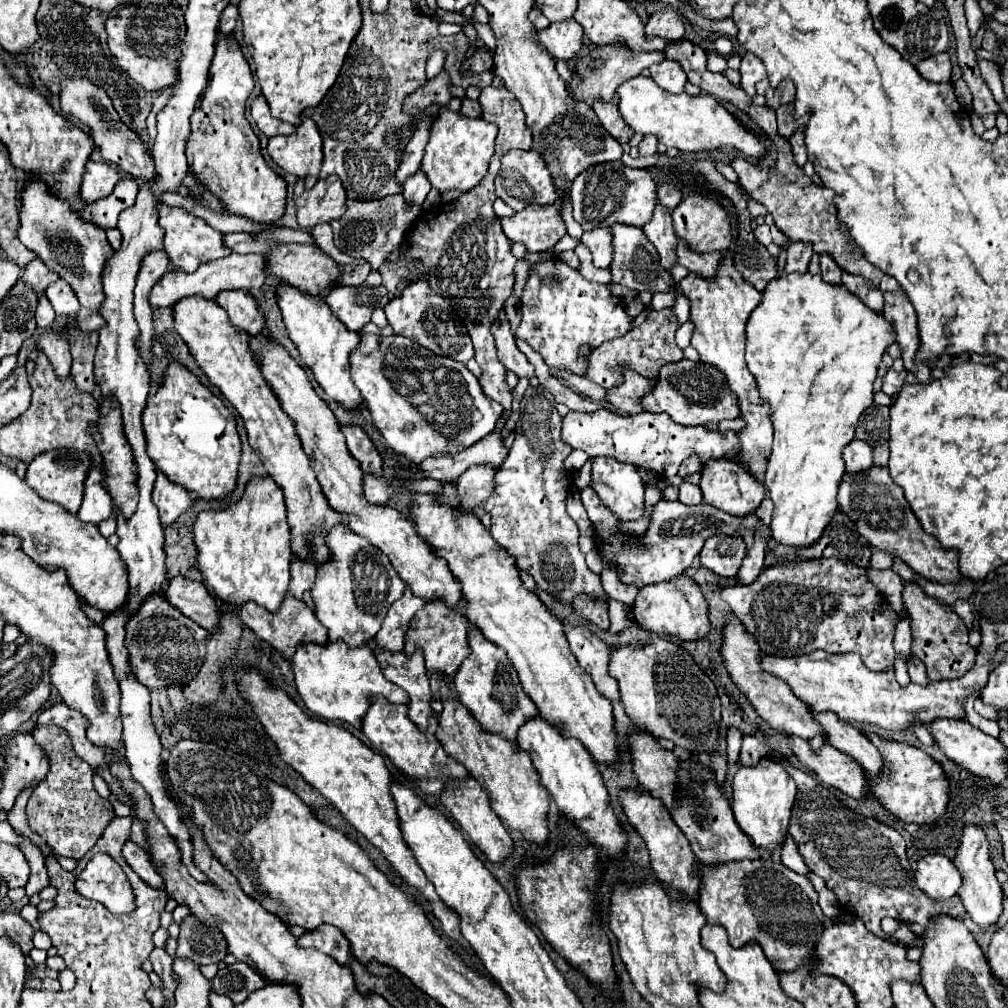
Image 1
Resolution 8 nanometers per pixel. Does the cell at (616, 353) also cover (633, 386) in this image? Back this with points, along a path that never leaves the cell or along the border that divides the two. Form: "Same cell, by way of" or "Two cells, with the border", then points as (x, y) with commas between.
Two cells, with the border (607, 390), (623, 384), (624, 372), (626, 370), (637, 372), (638, 376), (644, 377), (646, 380), (651, 380), (654, 382)

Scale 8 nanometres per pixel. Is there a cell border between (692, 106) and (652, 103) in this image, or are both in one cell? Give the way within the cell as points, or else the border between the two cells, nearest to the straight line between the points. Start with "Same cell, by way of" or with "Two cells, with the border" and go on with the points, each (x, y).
Same cell, by way of (668, 101)

